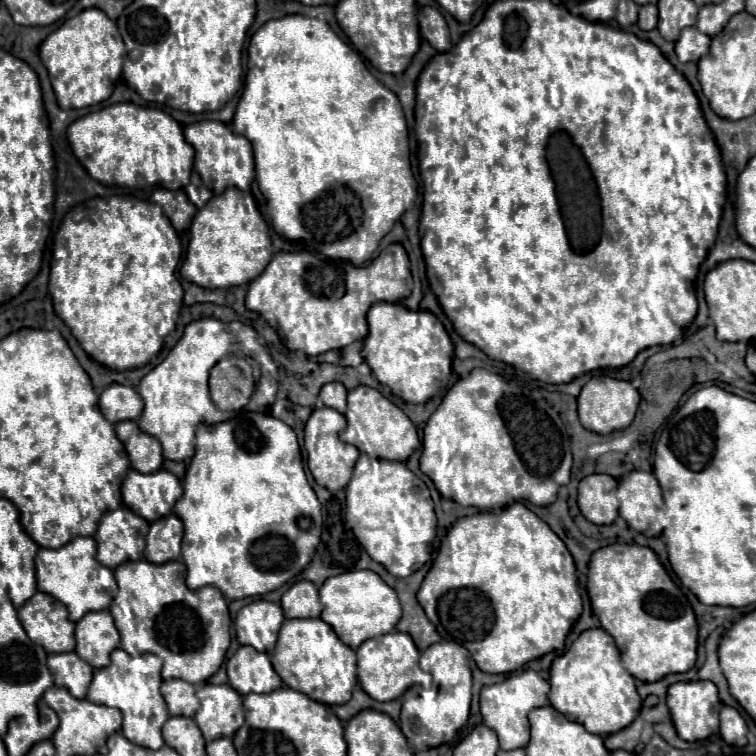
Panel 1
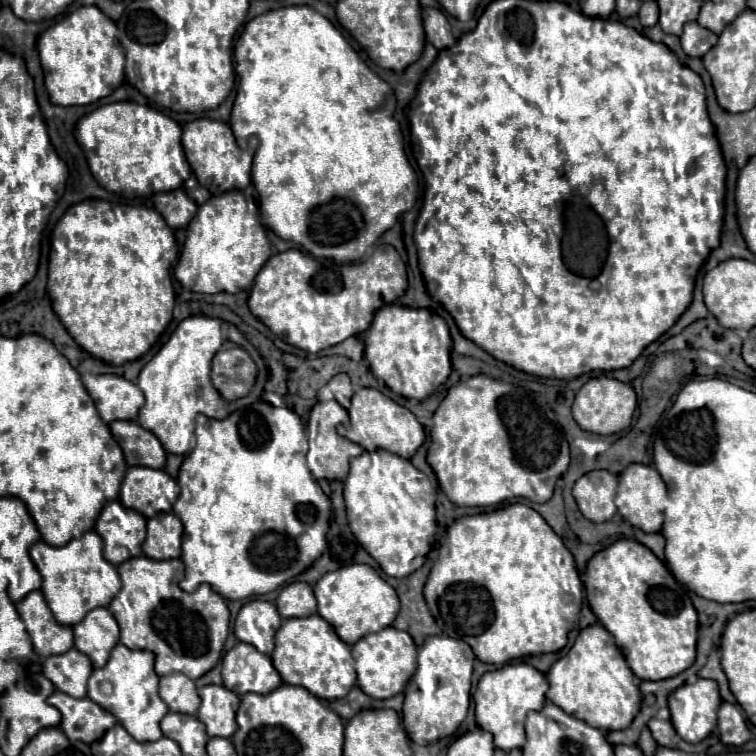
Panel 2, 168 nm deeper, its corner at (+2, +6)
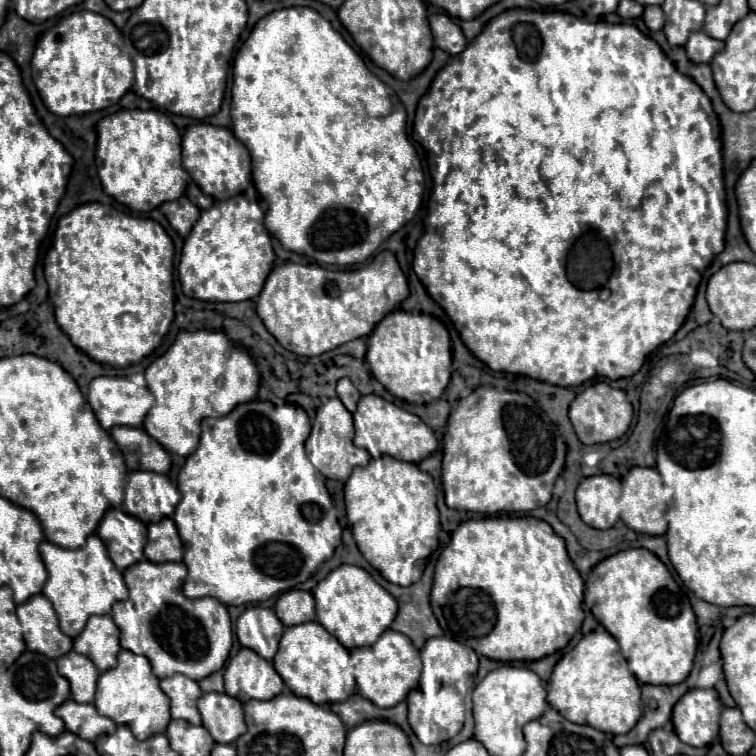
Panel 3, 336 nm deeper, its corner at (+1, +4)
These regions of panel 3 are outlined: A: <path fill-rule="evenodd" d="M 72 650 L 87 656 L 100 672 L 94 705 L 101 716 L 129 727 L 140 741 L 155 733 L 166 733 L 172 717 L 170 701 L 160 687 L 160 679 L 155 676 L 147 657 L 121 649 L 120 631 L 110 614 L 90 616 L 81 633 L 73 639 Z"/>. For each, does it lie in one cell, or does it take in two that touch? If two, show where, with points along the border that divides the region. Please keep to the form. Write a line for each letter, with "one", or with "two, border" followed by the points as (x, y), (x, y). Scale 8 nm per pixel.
A: two, border (121, 649), (116, 655), (114, 666), (100, 673)

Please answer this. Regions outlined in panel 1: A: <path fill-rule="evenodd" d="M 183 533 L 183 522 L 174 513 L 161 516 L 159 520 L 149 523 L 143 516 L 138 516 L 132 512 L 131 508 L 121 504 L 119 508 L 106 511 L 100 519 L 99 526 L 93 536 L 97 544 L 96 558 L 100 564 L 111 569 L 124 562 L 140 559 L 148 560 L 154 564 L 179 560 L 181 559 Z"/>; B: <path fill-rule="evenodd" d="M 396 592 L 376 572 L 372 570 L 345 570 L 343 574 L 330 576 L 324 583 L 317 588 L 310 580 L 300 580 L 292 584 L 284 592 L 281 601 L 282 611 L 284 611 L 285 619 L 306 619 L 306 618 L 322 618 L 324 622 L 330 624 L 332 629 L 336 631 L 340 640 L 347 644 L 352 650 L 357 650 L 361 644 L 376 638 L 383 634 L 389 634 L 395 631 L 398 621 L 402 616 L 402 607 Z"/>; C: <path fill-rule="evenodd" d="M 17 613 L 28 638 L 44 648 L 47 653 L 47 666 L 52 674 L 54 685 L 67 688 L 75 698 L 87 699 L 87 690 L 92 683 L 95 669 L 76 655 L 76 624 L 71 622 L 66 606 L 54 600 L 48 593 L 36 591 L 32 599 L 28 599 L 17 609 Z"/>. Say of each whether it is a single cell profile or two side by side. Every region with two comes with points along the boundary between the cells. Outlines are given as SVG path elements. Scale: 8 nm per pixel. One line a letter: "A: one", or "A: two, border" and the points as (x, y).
A: two, border (150, 523), (144, 537), (143, 558)
B: two, border (319, 588), (318, 597), (322, 605), (319, 617)
C: two, border (74, 651), (60, 651), (47, 653)

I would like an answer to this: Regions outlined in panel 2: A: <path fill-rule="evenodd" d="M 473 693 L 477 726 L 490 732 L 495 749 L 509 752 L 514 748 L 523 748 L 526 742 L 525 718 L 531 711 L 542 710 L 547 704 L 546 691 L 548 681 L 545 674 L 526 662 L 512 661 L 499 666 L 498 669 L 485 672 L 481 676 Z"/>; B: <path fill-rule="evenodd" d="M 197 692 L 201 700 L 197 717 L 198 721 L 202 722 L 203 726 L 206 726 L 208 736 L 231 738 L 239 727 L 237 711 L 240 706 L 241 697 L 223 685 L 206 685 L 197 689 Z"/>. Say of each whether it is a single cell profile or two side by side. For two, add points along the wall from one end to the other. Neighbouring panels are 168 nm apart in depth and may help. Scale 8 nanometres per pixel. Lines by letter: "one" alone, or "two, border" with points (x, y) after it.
A: one
B: one

